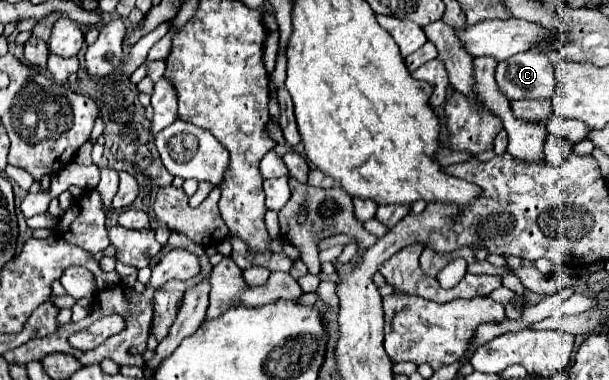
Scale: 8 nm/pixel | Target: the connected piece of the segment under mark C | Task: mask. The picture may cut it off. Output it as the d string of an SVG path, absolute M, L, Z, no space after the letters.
M521 52L499 62L495 78L509 102L519 98L551 100L555 94L555 68L541 52Z

